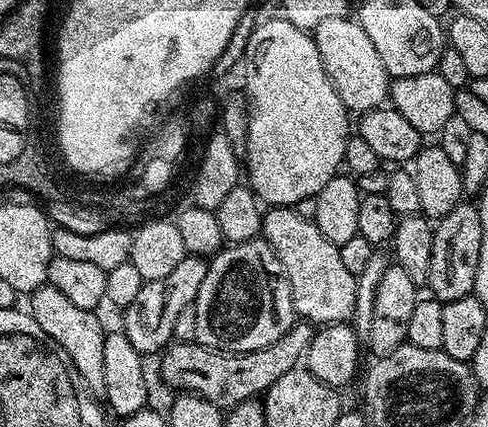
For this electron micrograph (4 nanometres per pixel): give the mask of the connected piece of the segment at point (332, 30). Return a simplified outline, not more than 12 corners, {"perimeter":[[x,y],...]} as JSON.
{"perimeter":[[350,16],[313,36],[327,78],[348,111],[388,100],[393,79]]}

